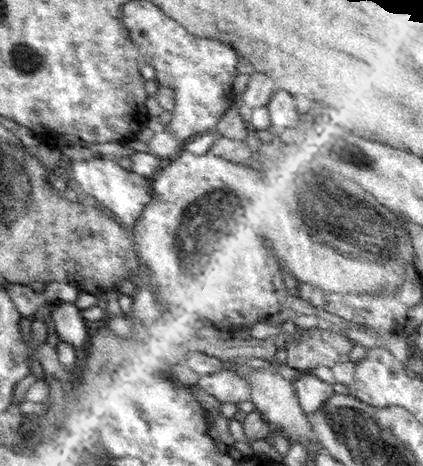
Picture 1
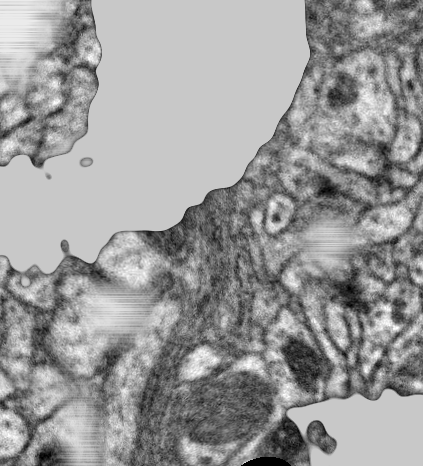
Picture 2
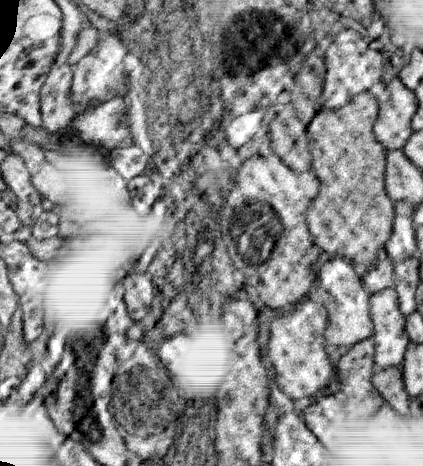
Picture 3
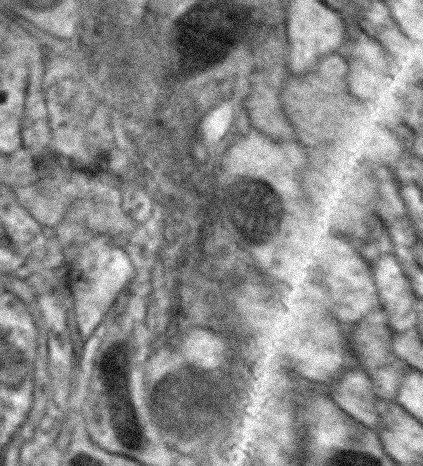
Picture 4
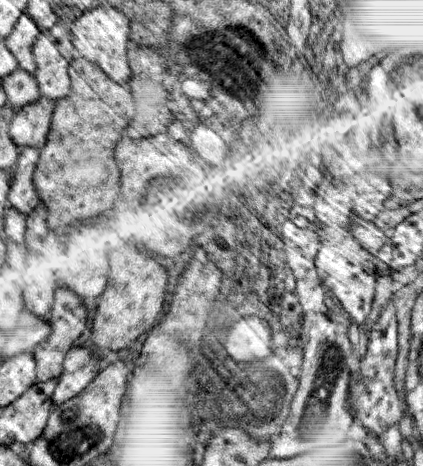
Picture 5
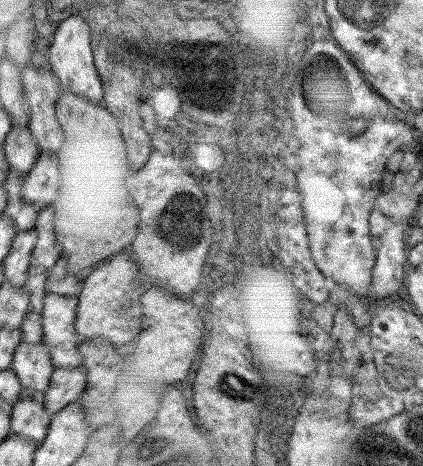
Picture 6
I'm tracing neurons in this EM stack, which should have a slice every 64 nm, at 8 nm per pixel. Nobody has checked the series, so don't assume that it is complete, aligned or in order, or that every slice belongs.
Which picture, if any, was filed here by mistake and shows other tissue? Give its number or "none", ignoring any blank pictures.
1

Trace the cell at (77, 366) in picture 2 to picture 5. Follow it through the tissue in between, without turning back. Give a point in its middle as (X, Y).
(128, 305)

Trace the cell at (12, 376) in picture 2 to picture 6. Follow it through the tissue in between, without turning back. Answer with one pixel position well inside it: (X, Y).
(102, 363)

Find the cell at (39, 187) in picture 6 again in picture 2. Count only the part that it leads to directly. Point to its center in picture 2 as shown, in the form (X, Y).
(16, 147)

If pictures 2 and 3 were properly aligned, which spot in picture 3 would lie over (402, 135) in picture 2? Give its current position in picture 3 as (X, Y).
(59, 100)

